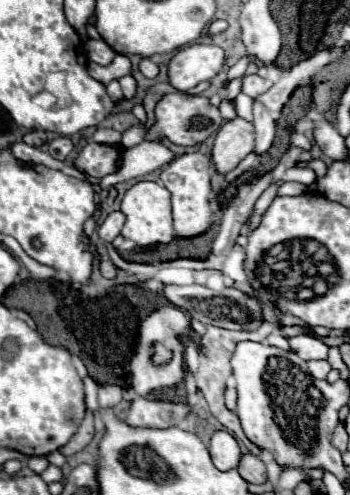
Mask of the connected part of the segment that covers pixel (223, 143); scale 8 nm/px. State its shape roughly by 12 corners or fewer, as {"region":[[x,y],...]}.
{"region":[[242,117],[216,133],[212,161],[226,175],[254,147],[254,125]]}

